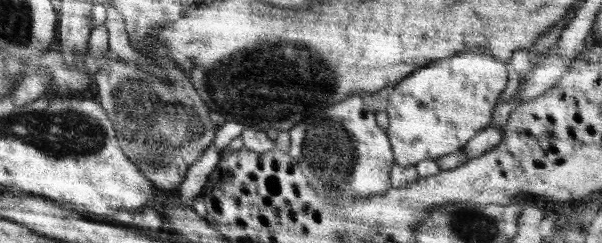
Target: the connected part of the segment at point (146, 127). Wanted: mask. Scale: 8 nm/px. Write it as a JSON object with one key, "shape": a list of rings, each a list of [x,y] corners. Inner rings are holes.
{"shape":[[[157,46],[159,66],[167,72],[169,84],[133,72],[129,64],[109,62],[95,74],[99,102],[113,123],[121,150],[139,172],[161,192],[175,191],[185,180],[189,167],[213,144],[217,126],[210,119],[210,108],[197,96],[183,72],[169,64],[165,46]]]}

